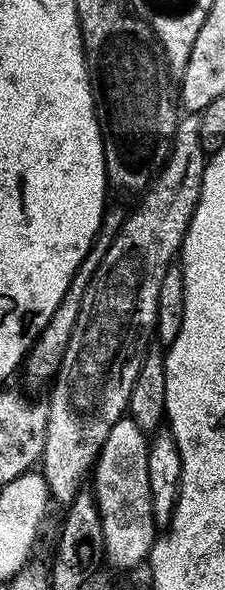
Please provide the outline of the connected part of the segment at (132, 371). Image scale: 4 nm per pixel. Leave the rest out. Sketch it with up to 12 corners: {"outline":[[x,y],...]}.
{"outline":[[198,115],[97,266],[53,377],[41,471],[85,487],[152,347],[208,153]]}

